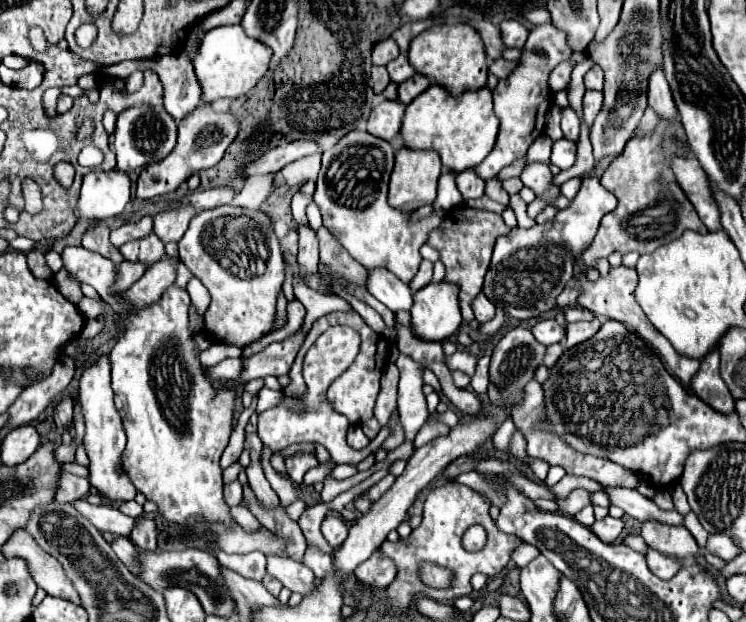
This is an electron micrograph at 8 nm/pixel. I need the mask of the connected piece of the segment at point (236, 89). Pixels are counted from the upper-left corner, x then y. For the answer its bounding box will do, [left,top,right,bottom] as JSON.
[194,25,272,103]

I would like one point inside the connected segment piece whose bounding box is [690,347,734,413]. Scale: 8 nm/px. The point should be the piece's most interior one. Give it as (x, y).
(707, 384)

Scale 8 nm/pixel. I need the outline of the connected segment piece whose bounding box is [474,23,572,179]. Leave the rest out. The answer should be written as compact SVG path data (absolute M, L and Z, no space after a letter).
M552 23L536 25L530 31L528 41L524 45L522 59L520 59L520 67L514 69L512 77L500 79L496 89L492 91L494 93L494 111L500 119L500 133L498 133L496 145L490 151L490 155L480 165L474 167L476 175L480 175L482 179L492 179L500 169L522 159L526 155L528 147L534 143L534 139L538 135L542 135L544 115L546 115L548 107L552 105L552 95L548 89L548 75L560 61L568 59L570 55L572 55L572 51L566 45L566 35L560 29L556 29Z

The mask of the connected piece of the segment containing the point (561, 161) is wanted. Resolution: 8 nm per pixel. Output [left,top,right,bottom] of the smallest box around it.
[550,139,576,169]

